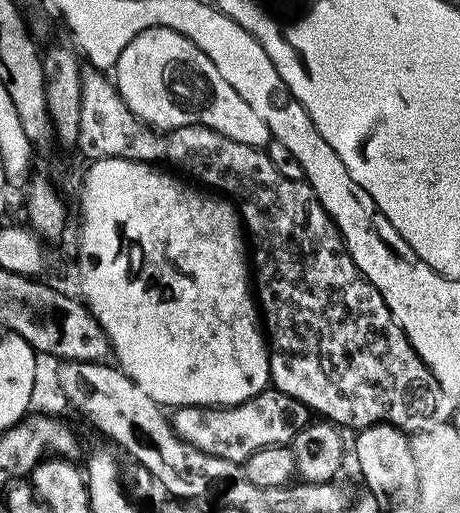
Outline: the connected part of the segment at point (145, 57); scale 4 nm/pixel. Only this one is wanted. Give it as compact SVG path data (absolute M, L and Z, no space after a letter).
M150 28L137 34L137 38L133 38L125 50L121 50L119 61L113 69L113 83L119 89L127 109L148 128L170 130L200 124L225 134L225 138L233 138L233 142L245 142L254 148L263 148L273 139L269 126L261 122L253 106L249 106L249 102L245 102L245 98L241 98L241 94L237 94L237 90L233 90L233 86L221 78L221 74L217 74L217 66L213 66L209 57L180 32L168 28Z

